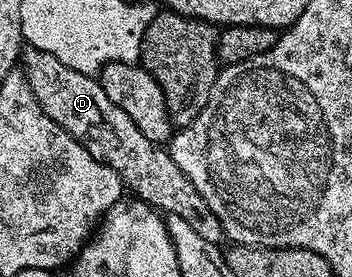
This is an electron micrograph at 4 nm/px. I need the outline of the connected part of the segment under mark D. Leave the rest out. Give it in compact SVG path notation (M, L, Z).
M30 46L23 48L22 70L30 89L34 89L34 97L38 97L38 105L44 107L46 117L62 125L62 129L66 129L66 133L70 133L70 137L74 137L96 160L114 169L135 198L149 203L165 216L182 217L203 240L219 245L225 242L222 221L218 221L214 209L202 201L202 193L194 189L194 181L178 169L171 150L147 139L138 130L138 125L106 97L106 89L102 89L99 78L78 73L78 69L62 65L58 57L50 57L50 53L42 53L42 49Z

